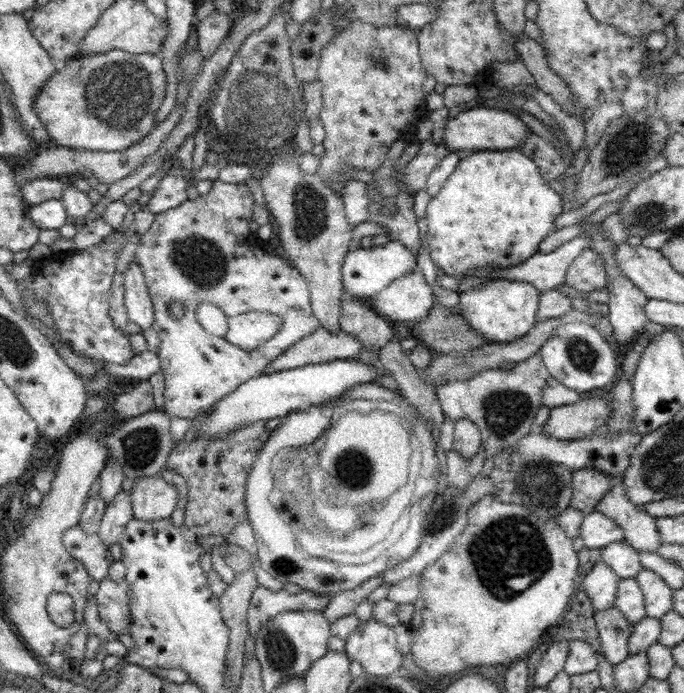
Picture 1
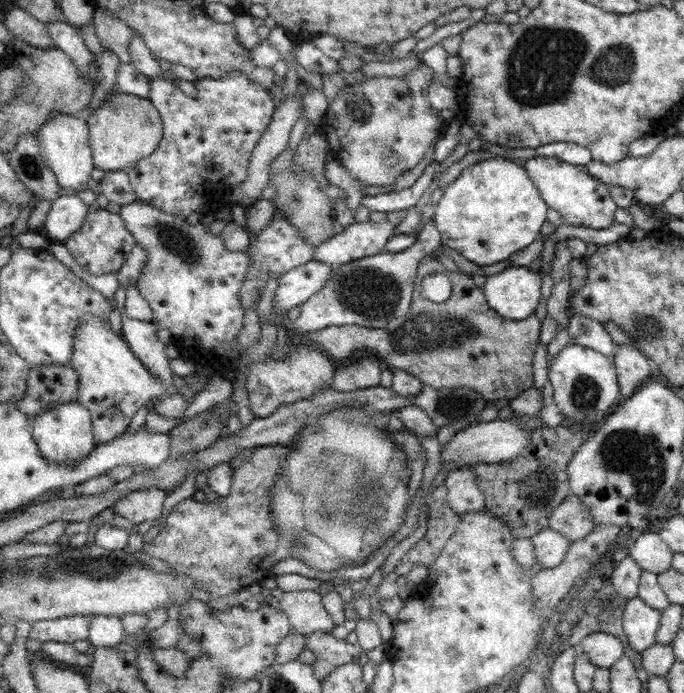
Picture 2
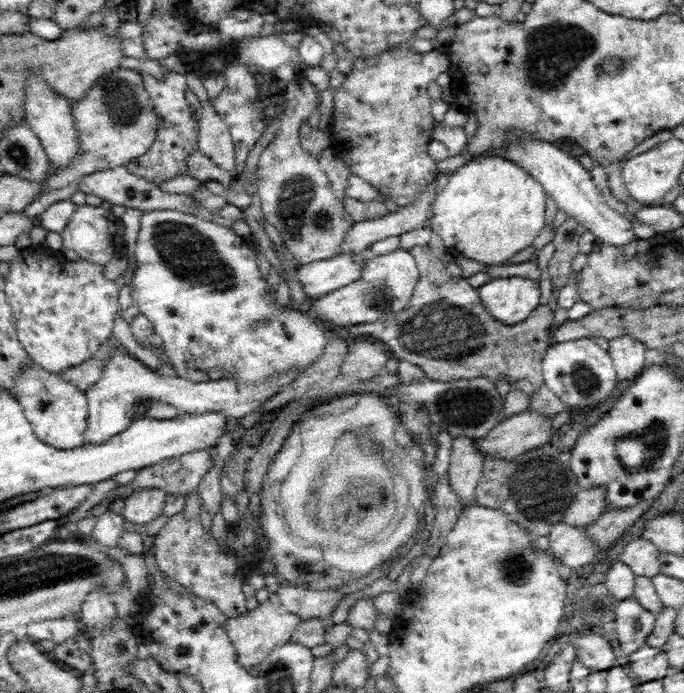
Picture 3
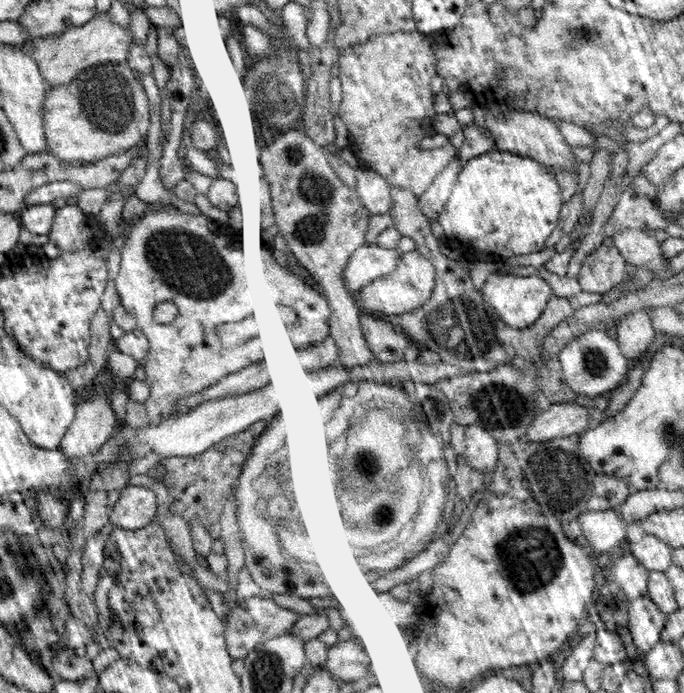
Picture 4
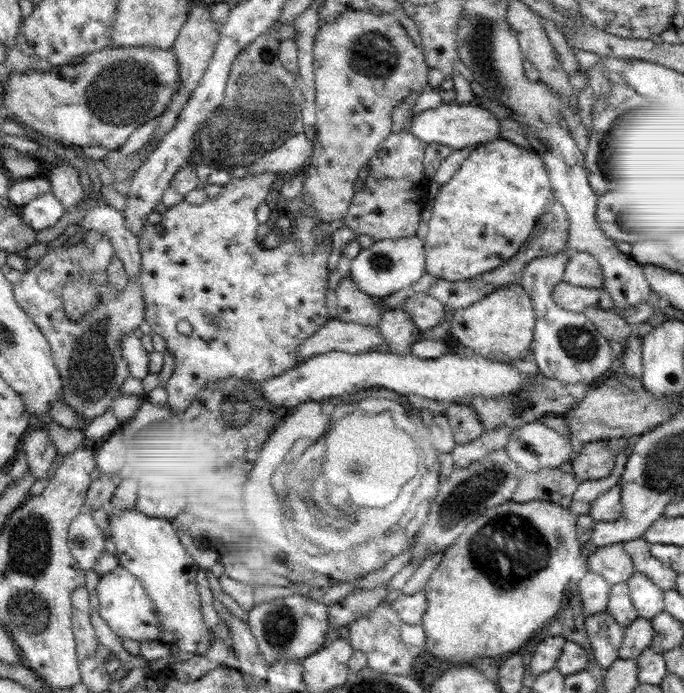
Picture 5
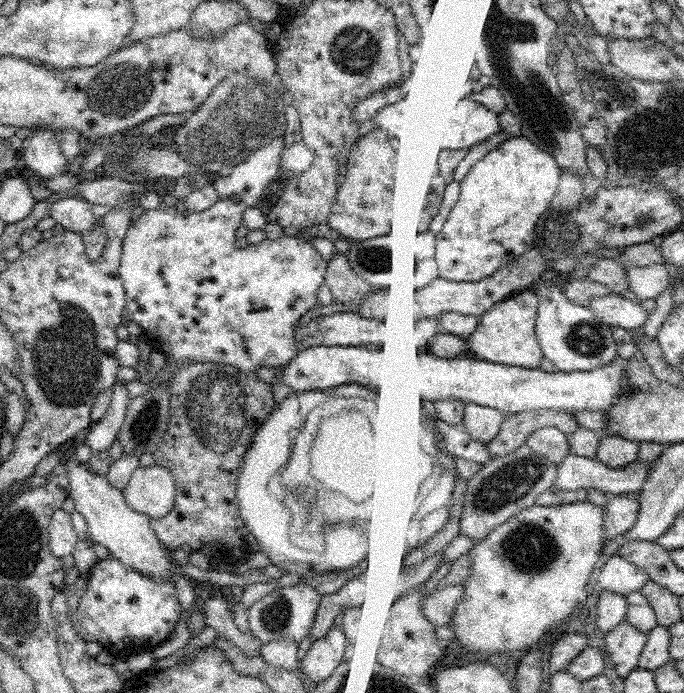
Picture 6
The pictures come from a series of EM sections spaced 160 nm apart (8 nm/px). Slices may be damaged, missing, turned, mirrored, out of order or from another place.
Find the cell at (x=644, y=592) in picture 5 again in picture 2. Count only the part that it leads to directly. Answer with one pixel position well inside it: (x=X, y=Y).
(x=679, y=588)

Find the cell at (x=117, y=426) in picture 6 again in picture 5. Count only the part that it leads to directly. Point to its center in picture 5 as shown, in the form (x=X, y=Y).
(x=112, y=457)

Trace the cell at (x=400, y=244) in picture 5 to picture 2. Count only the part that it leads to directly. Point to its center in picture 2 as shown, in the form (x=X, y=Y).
(x=296, y=287)

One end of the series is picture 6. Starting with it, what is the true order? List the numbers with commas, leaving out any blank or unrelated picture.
6, 5, 1, 4, 3, 2

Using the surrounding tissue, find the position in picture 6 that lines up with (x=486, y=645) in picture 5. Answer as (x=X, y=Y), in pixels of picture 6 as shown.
(x=507, y=649)

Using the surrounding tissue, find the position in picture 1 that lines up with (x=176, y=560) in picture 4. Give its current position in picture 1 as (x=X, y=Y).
(x=189, y=556)

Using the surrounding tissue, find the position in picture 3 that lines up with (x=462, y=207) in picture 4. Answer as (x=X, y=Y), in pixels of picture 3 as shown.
(x=449, y=211)

